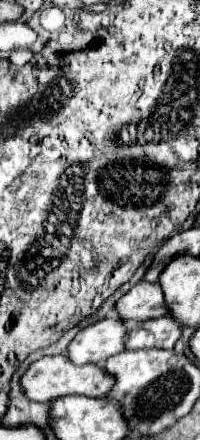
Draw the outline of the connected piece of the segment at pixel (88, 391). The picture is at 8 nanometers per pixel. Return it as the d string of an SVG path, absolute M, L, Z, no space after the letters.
M59 354L59 356L45 356L45 358L33 362L27 368L27 372L21 376L21 386L23 386L25 396L33 402L51 402L53 398L65 396L65 394L81 394L81 396L99 398L111 390L113 378L95 364L75 366L75 364L67 362L67 356Z

